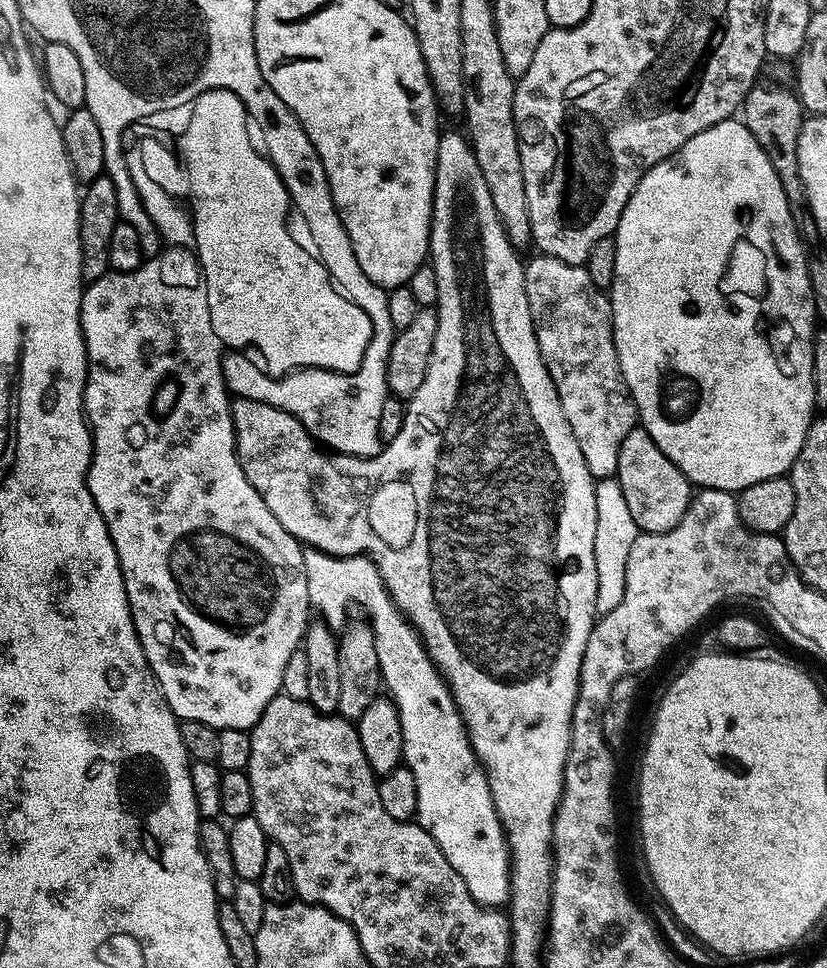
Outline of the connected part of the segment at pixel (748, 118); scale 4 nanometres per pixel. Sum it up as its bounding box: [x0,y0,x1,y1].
[742,82,806,218]

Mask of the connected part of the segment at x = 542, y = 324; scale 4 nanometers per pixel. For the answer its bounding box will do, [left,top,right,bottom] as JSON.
[524,254,637,480]

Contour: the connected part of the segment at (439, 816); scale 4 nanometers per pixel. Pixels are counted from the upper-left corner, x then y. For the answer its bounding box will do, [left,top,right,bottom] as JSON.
[304,547,512,909]

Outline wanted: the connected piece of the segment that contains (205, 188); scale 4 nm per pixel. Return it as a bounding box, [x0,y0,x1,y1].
[158,177,372,376]

